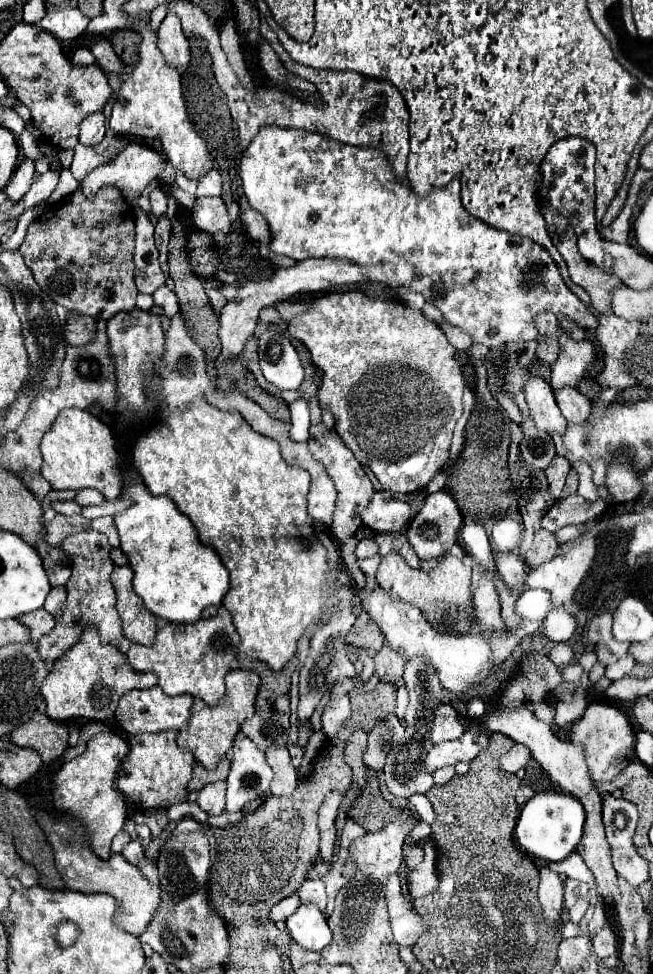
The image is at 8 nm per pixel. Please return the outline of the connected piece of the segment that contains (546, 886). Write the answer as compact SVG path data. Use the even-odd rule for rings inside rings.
M548 867L540 869L540 887L538 887L538 899L542 903L544 915L548 921L560 921L562 913L562 889L564 883L558 873L552 873Z

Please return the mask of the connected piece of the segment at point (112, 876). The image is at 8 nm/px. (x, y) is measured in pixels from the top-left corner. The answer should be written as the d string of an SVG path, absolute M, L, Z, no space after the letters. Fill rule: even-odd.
M40 815L40 825L48 837L48 843L52 845L54 851L54 861L56 869L60 871L64 883L72 891L80 893L106 893L112 895L120 903L120 911L116 913L118 927L124 931L140 937L142 931L150 925L150 919L154 919L154 911L158 903L162 903L162 887L150 883L138 867L130 865L122 855L112 855L108 861L98 859L88 845L88 837L84 829L80 827L80 821L72 817L50 817L50 815Z

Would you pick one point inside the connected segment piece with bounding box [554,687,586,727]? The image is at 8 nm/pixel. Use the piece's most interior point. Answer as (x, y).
(566, 713)

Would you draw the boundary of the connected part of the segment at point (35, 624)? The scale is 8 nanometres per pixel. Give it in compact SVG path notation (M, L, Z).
M38 609L38 611L32 611L32 613L26 613L26 615L20 615L18 621L22 625L26 625L30 629L30 641L38 641L42 635L50 633L50 629L54 629L54 617L46 611L46 609Z

